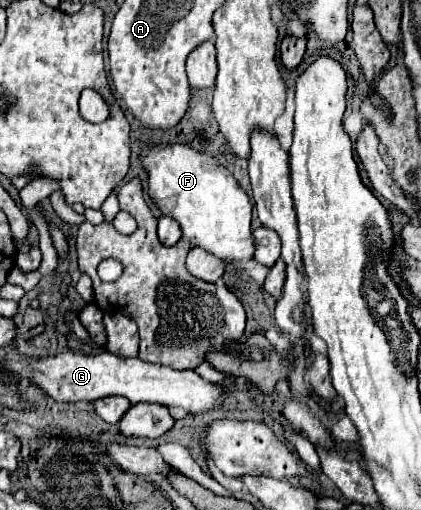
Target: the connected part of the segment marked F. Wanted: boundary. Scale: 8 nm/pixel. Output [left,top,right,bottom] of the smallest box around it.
[142,144,256,270]

